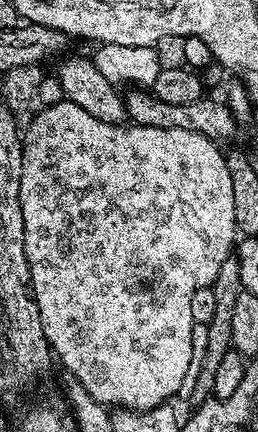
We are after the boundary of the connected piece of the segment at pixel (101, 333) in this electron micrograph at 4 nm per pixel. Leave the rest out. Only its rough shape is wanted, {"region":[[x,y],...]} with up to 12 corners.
{"region":[[64,98],[25,128],[41,326],[111,410],[179,396],[237,244],[224,149]]}

